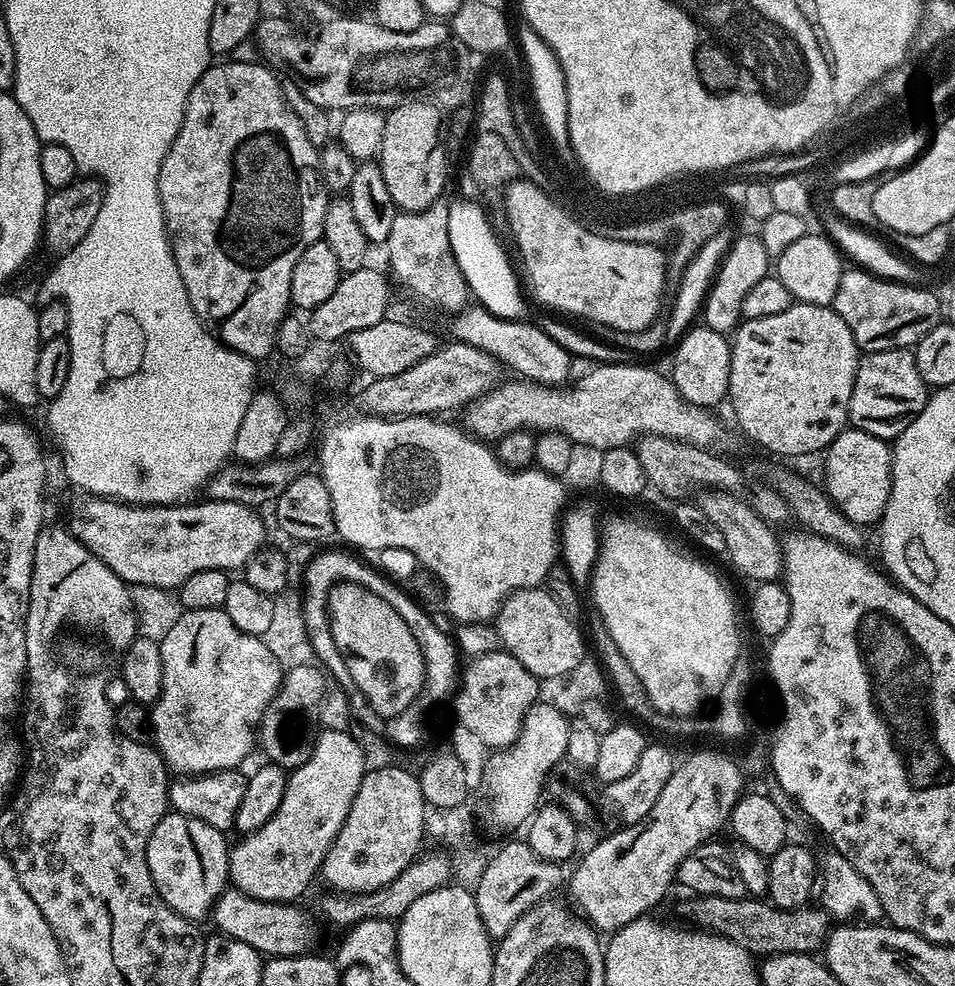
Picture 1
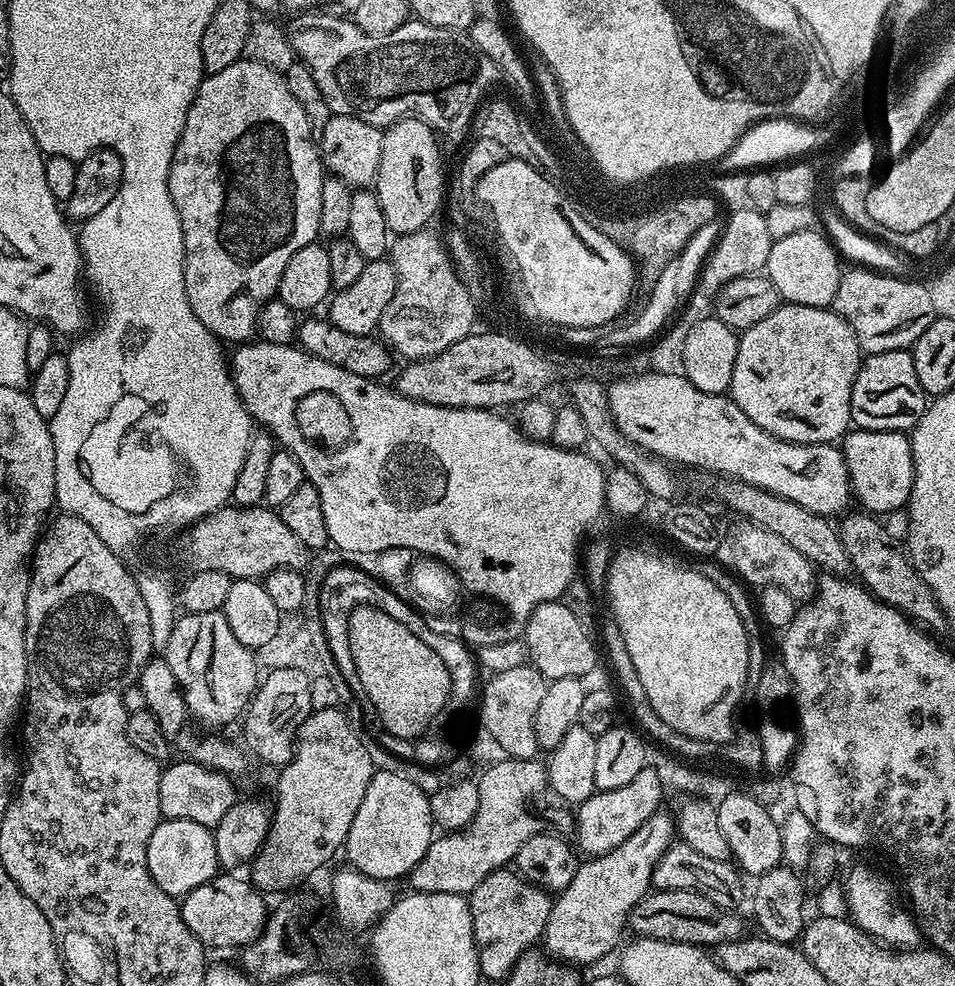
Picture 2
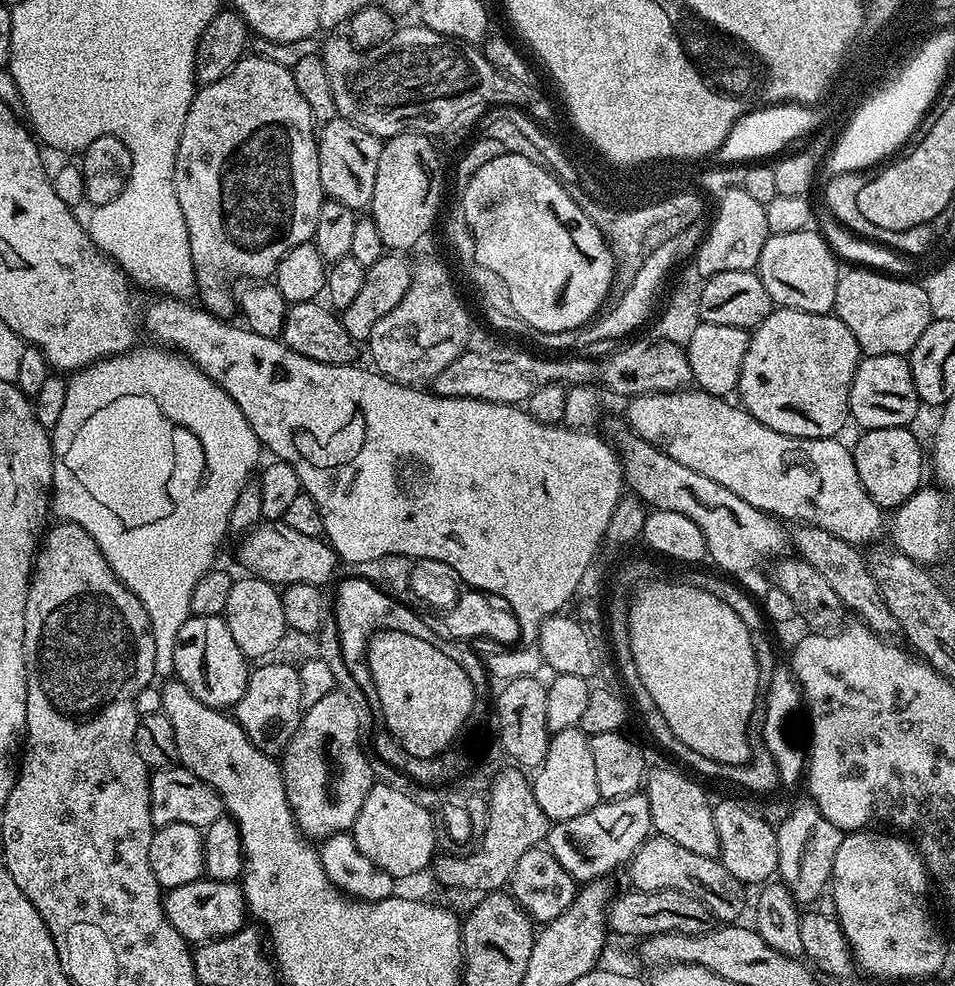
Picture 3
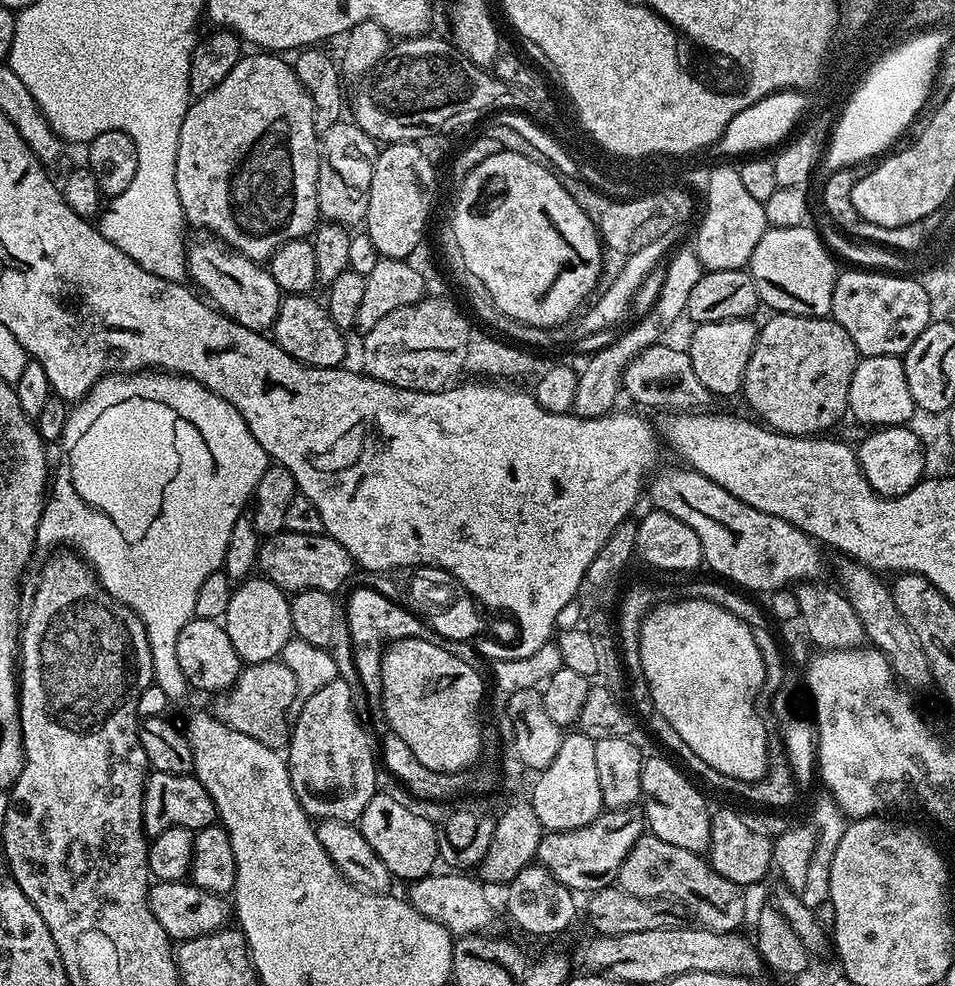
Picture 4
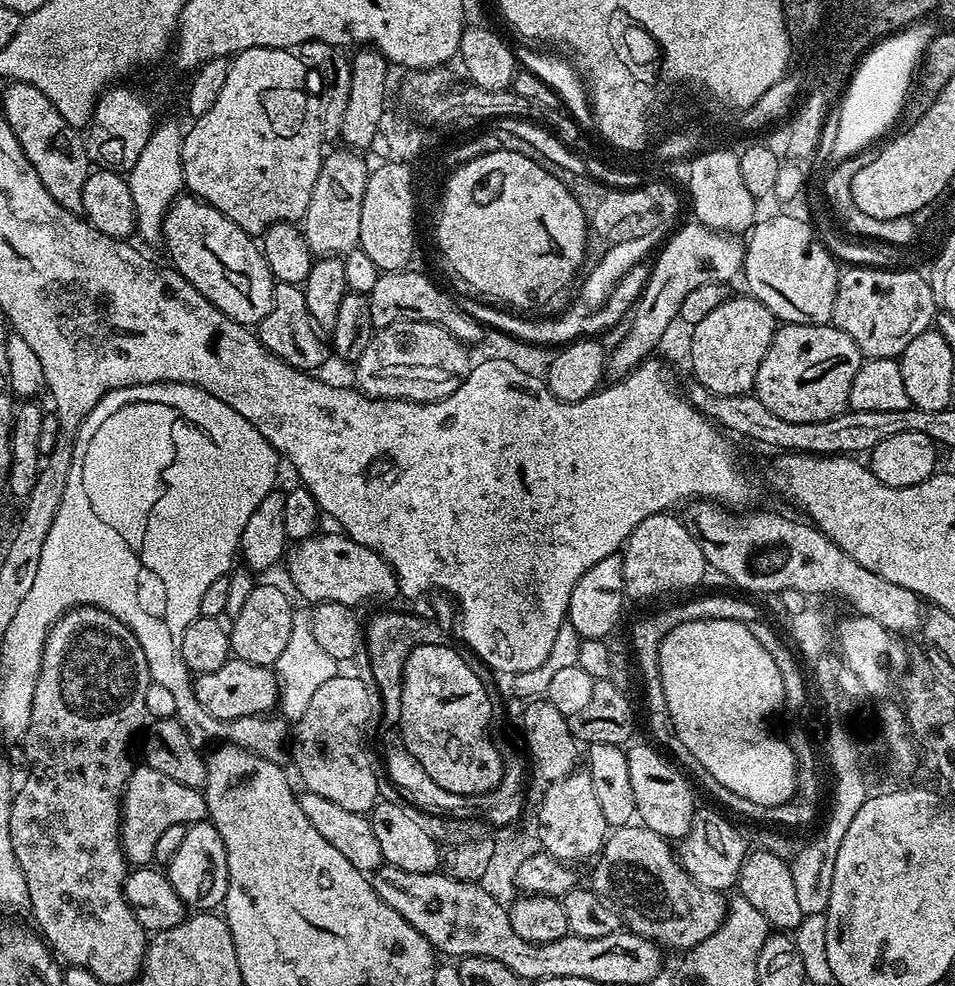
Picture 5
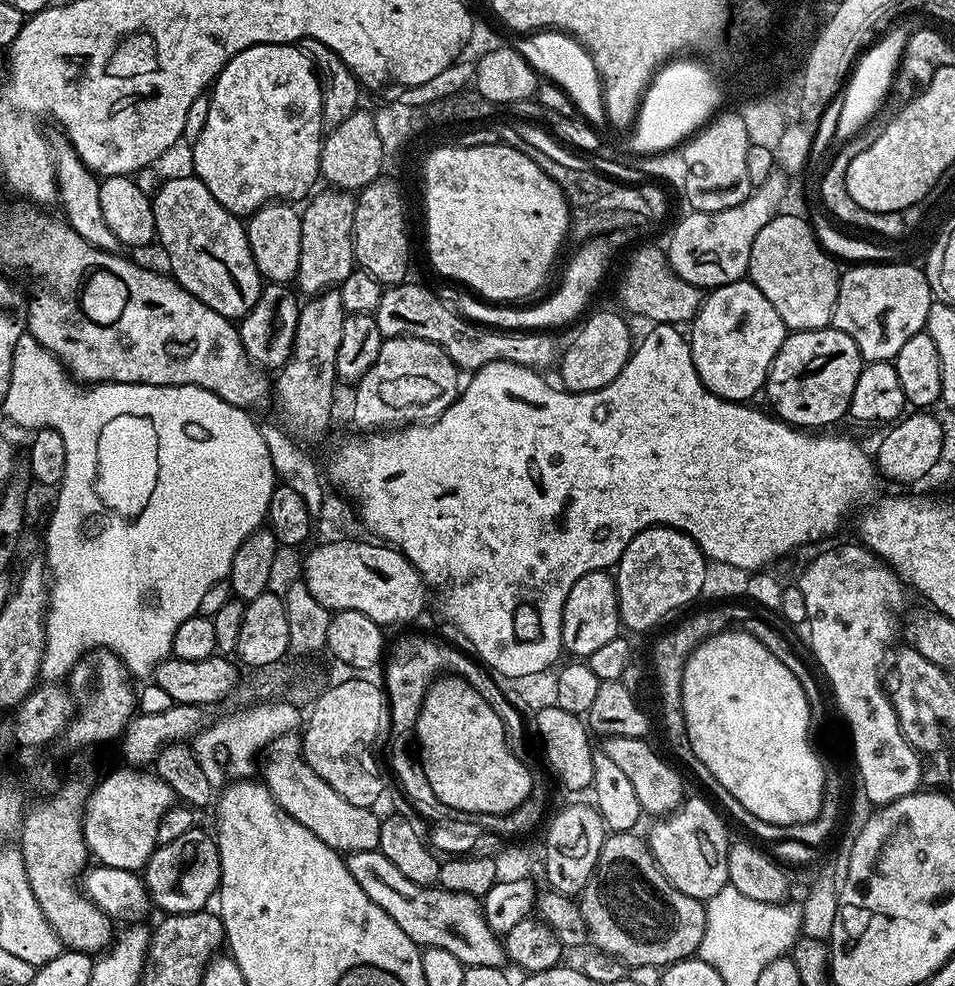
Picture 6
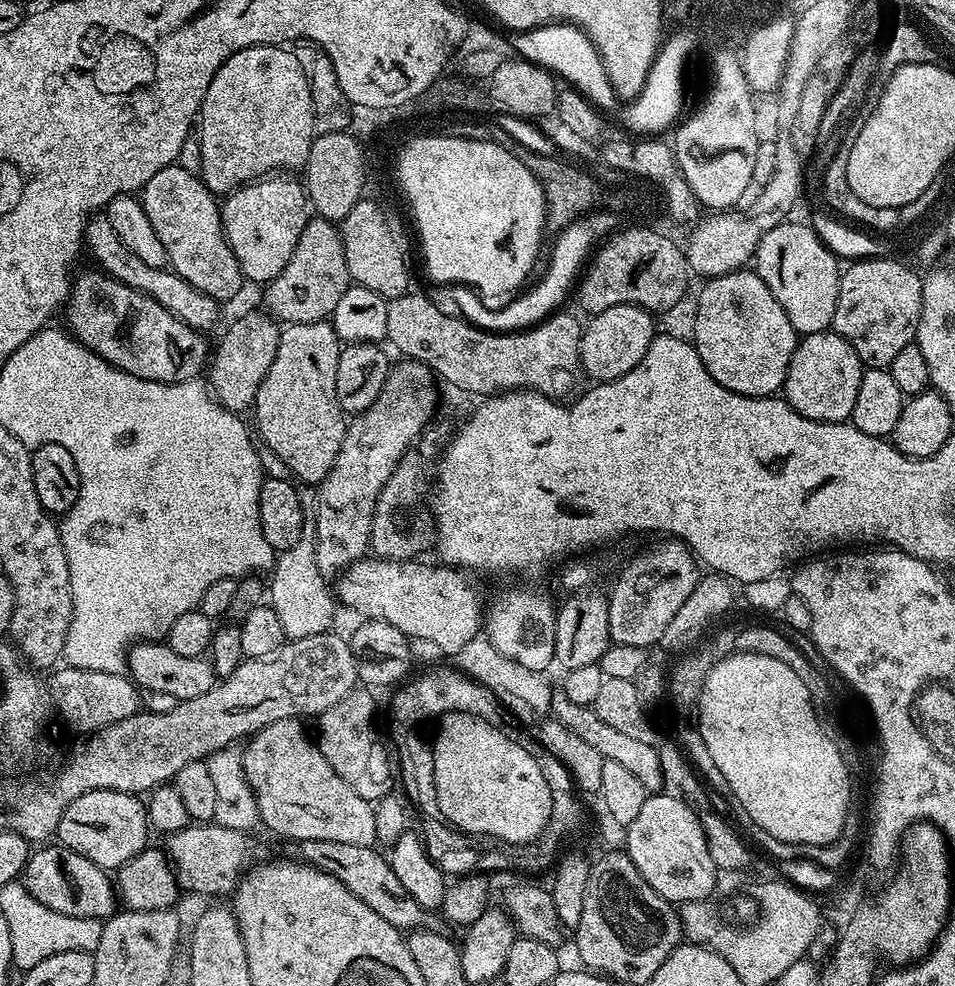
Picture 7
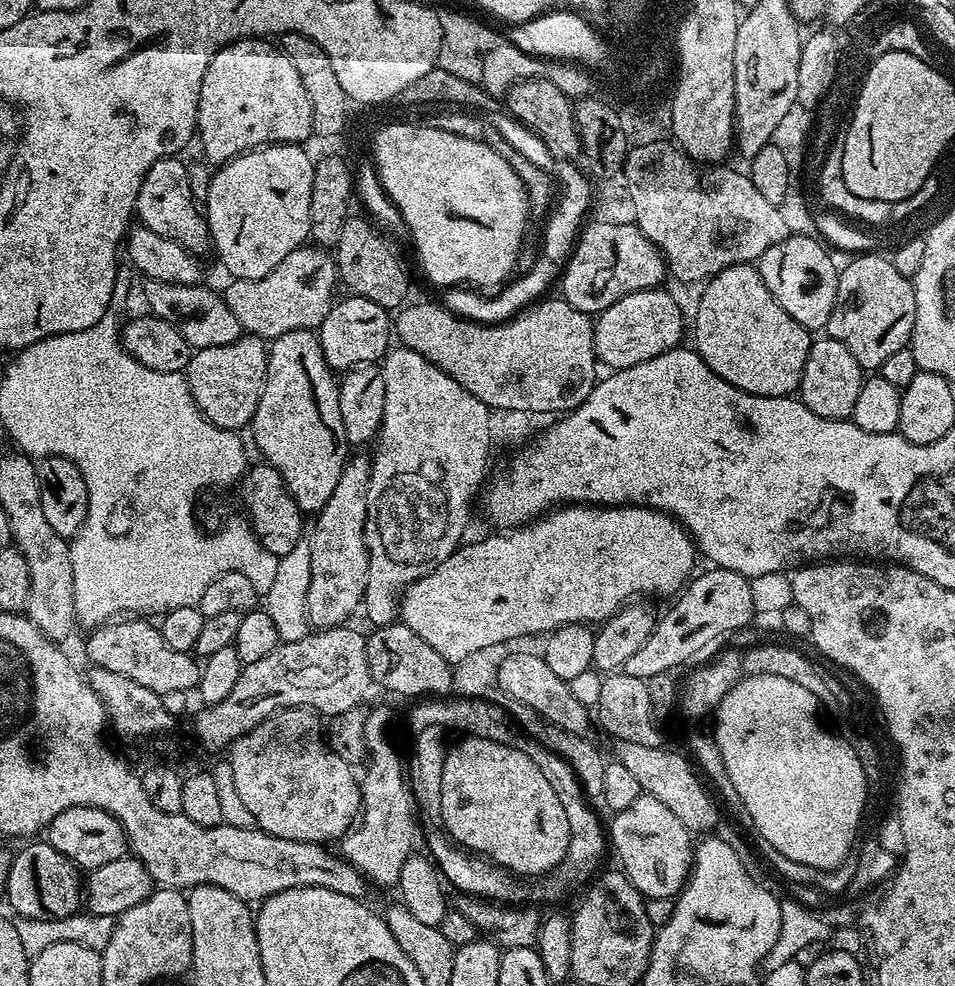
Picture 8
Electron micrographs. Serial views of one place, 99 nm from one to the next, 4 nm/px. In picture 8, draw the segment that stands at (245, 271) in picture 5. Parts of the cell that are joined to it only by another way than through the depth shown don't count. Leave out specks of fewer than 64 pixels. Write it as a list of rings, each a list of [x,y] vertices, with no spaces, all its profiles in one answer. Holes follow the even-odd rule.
[[[167,156],[146,170],[134,209],[139,223],[154,230],[154,234],[162,234],[162,238],[176,240],[189,252],[200,254],[204,247],[209,247],[210,237],[205,213],[201,209],[199,212],[196,207],[198,201],[192,194],[192,185],[188,183],[188,164],[185,161],[180,161],[176,156]]]

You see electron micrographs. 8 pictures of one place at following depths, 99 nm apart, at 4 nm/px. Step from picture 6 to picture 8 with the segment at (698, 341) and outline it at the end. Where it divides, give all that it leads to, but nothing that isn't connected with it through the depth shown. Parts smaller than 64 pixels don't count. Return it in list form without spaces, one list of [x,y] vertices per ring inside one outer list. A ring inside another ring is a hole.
[[[735,264],[723,268],[718,275],[703,285],[704,293],[696,304],[695,351],[730,386],[755,396],[792,396],[799,389],[802,366],[806,354],[810,354],[813,337],[809,329],[802,327],[770,294],[766,282],[762,282],[759,267],[752,264]]]

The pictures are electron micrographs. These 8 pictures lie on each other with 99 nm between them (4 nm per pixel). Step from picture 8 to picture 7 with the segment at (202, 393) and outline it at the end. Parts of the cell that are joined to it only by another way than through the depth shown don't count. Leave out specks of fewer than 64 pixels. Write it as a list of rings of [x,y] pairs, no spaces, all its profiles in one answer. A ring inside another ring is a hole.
[[[259,311],[242,313],[221,334],[206,368],[206,384],[214,399],[237,414],[243,413],[243,408],[251,409],[255,405],[258,386],[262,386],[270,362],[274,362],[278,354],[281,325],[267,311]]]

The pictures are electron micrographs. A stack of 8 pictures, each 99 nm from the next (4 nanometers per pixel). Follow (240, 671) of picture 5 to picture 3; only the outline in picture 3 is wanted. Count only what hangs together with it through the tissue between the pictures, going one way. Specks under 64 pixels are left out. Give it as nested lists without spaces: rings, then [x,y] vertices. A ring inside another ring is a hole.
[[[256,666],[251,669],[244,697],[234,705],[234,718],[243,726],[253,746],[267,756],[276,758],[287,748],[293,734],[300,727],[303,708],[300,673],[295,667]]]

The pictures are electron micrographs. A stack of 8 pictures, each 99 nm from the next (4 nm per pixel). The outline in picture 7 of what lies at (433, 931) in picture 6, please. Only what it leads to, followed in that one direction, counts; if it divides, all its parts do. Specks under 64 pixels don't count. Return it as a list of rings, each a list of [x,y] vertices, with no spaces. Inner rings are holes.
[[[302,840],[295,848],[295,855],[303,863],[338,878],[338,882],[342,882],[342,886],[346,886],[346,890],[350,890],[354,898],[362,898],[362,902],[366,902],[366,906],[370,906],[374,914],[386,918],[390,926],[401,930],[415,930],[429,923],[429,909],[423,908],[417,900],[410,898],[410,894],[406,894],[406,886],[402,886],[401,880],[394,875],[383,851],[376,852],[375,847],[349,846],[347,842],[321,840]]]

